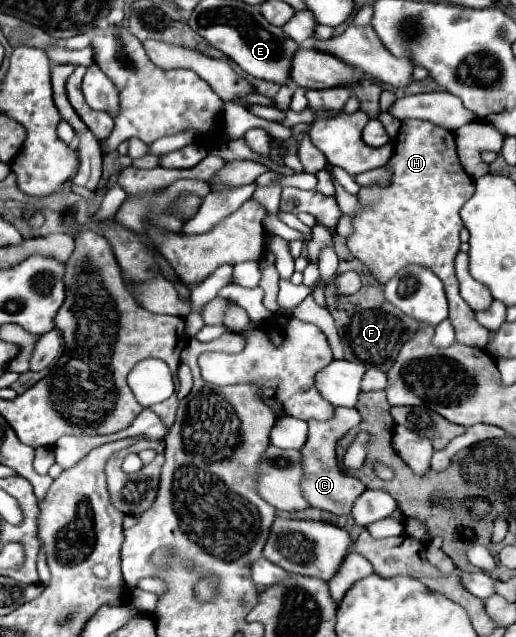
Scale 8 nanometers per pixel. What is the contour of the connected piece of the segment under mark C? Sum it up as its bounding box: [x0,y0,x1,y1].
[301,408,365,516]

